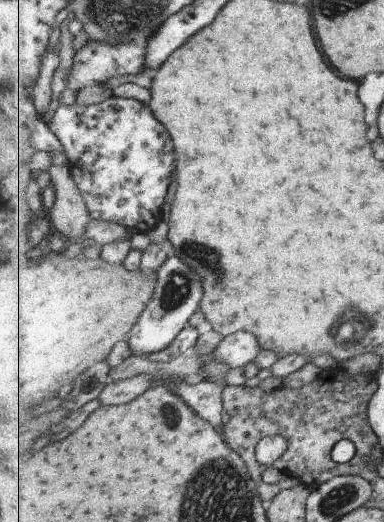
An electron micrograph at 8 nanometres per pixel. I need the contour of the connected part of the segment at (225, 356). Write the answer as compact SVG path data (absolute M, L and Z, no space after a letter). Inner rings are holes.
M239 331L234 335L225 336L212 351L218 355L220 361L232 367L244 367L254 363L262 351L262 345L256 335L250 332Z

